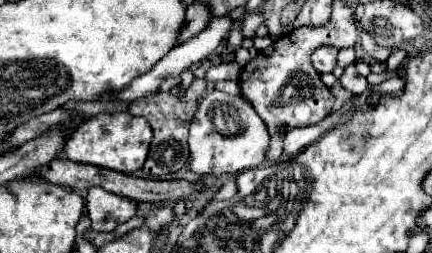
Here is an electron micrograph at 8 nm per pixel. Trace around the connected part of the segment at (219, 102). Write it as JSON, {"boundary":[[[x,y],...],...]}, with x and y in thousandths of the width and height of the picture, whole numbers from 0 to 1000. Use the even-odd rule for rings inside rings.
{"boundary":[[[488,360],[470,399],[465,415],[456,423],[451,439],[451,462],[442,478],[442,518],[438,518],[438,597],[442,597],[442,652],[438,668],[456,692],[521,692],[521,684],[553,684],[553,676],[567,676],[567,668],[586,668],[586,660],[600,660],[613,621],[618,621],[618,589],[623,589],[623,518],[609,486],[609,470],[590,447],[590,431],[563,399],[558,375],[525,375],[516,360]]]}

